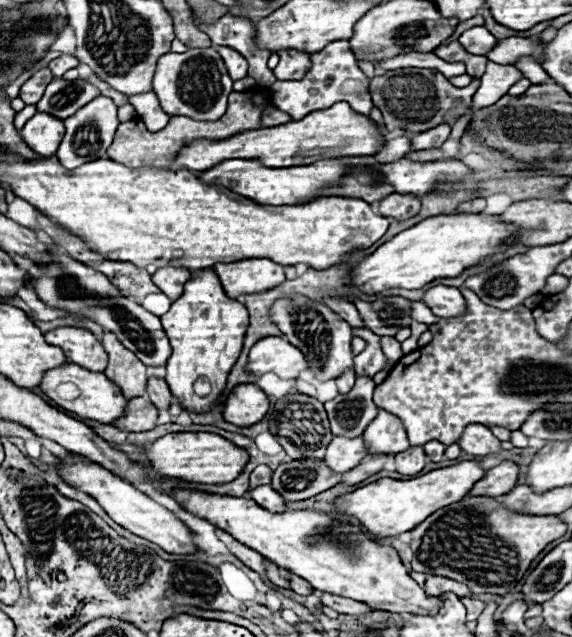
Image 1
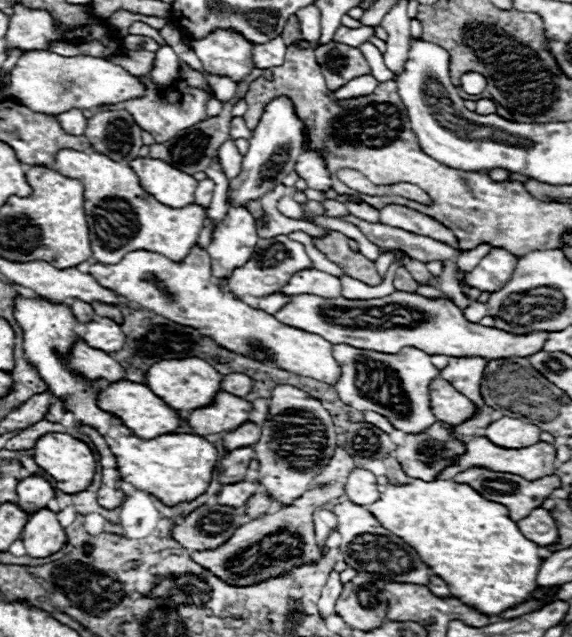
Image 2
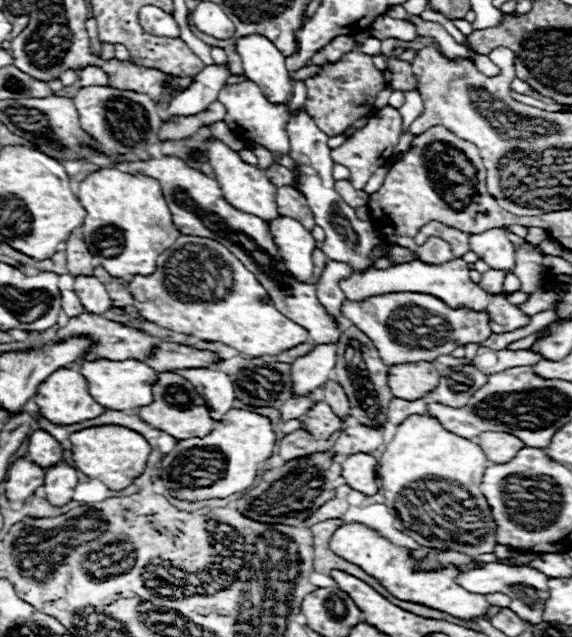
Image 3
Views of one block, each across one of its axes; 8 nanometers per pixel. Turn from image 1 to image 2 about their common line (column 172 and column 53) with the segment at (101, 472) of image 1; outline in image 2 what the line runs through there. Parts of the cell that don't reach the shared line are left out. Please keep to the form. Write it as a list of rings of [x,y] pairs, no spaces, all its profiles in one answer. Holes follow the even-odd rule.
[[[48,508],[30,516],[20,538],[26,546],[26,554],[32,558],[46,558],[66,544],[66,532],[56,520],[56,514]]]

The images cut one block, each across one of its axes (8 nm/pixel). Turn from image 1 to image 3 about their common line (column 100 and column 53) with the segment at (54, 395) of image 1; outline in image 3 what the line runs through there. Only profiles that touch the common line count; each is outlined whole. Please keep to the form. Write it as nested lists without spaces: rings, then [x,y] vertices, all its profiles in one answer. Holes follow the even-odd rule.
[[[60,368],[54,374],[50,374],[40,386],[38,392],[34,396],[34,402],[38,404],[40,412],[44,414],[46,420],[60,424],[60,426],[68,426],[68,424],[78,424],[84,420],[92,420],[96,416],[100,416],[106,408],[102,408],[90,394],[88,394],[88,386],[86,386],[86,378],[78,372],[78,370],[70,370],[70,368]]]

